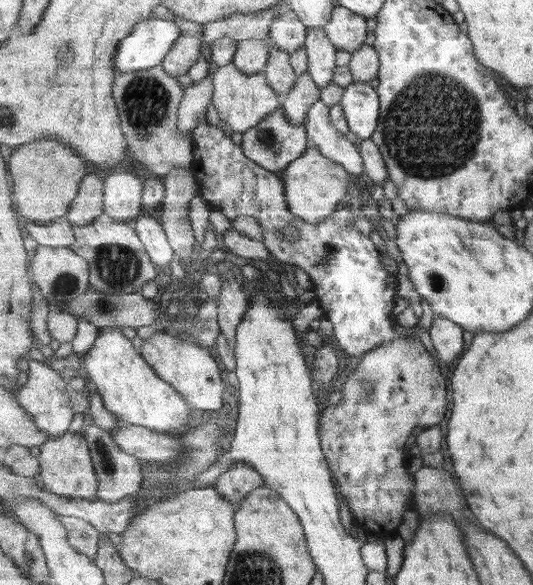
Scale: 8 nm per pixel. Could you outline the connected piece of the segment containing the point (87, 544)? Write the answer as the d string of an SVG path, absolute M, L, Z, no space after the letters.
M56 513L56 517L58 517L58 519L62 521L62 525L66 527L68 543L70 543L76 551L94 560L98 554L101 532L84 519L60 516L58 513Z

